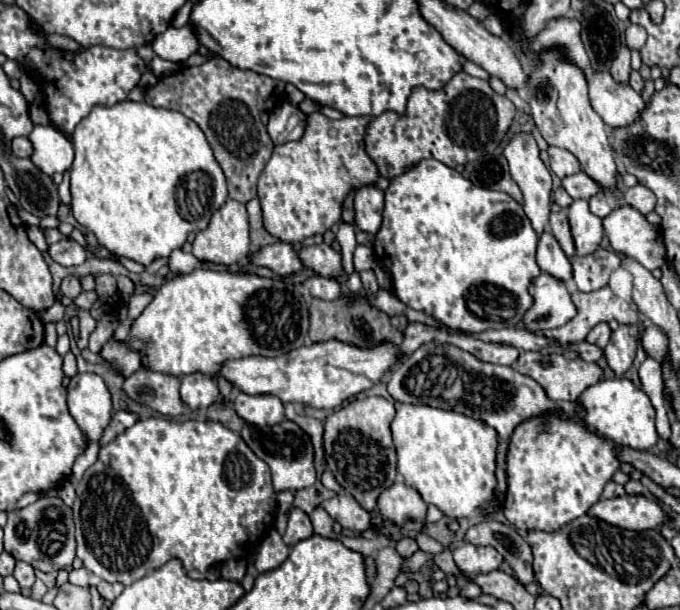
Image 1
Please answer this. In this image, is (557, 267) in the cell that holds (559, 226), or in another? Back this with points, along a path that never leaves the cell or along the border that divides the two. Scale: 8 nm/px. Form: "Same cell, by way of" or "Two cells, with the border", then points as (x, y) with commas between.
Two cells, with the border (547, 228), (550, 229), (550, 231), (553, 233), (553, 236), (555, 236), (557, 242), (561, 245), (562, 251), (565, 252), (567, 258), (570, 259)

